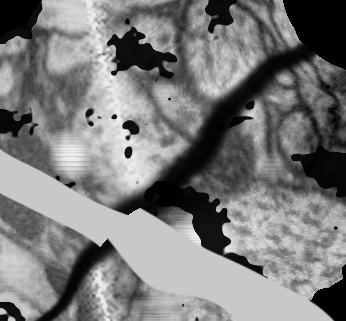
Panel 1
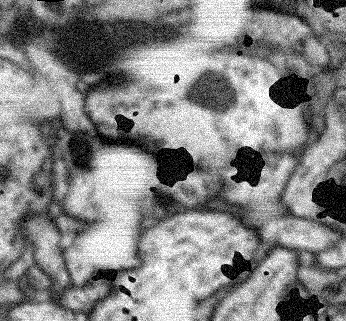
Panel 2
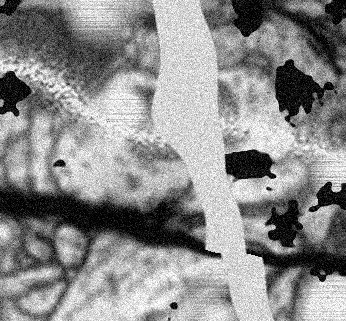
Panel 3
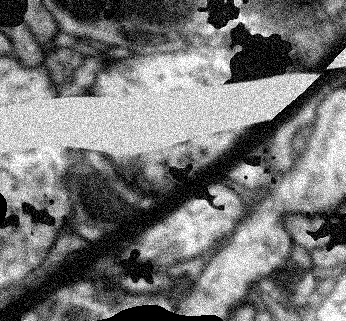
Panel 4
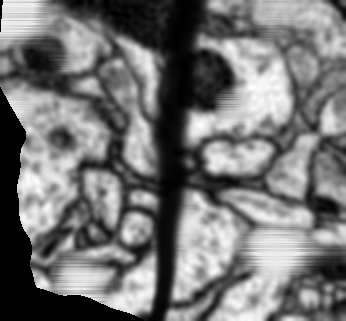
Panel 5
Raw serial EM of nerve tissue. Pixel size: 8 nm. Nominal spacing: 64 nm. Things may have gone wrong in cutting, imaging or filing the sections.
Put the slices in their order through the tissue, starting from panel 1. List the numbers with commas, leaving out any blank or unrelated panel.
1, 4, 2, 5, 3

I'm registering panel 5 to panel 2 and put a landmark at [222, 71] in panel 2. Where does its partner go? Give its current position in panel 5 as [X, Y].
[214, 59]

